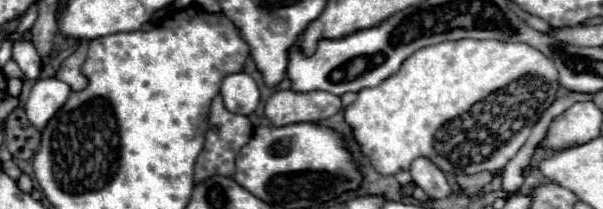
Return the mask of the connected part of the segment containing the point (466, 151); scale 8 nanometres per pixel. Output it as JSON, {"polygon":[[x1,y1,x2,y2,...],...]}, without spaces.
{"polygon":[[463,38,459,42,441,42,439,46,427,46,423,50,417,50,415,54,411,54,403,62,403,66,399,68,397,74,393,74,391,78,387,78,385,82,381,82,375,88,361,90,357,100,345,108,345,120,351,124,355,140,361,144,361,150,371,156,373,166,381,174,395,174,397,170,407,170,409,164,419,156,427,156,443,172,449,172,449,174,463,174,463,172,465,174,477,174,483,170,503,170,505,164,517,154,517,150,529,138,533,124,537,124,537,120,541,118,541,112,545,112,555,102,559,86,561,84,559,84,559,74,555,70,555,64,547,62,547,58,543,58,543,54,539,54,539,50,535,50,533,46,523,46,523,42,495,42,495,40]]}

